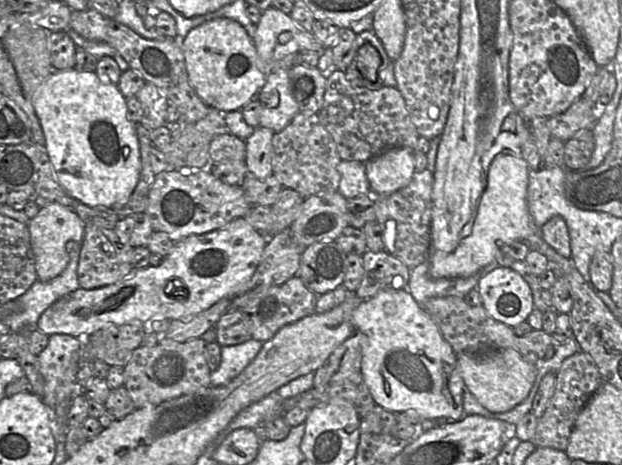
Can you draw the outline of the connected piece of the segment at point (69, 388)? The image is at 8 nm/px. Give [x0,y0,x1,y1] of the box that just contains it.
[37,334,82,410]

